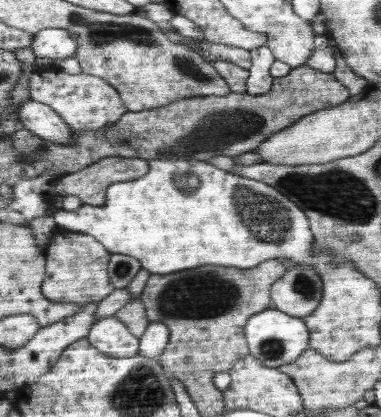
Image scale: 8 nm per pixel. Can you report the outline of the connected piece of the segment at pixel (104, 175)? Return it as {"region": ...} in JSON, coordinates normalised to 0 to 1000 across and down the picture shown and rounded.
{"region":[[[273,376],[205,412],[163,422],[142,444],[139,465],[205,470],[215,492],[265,494],[276,489],[289,441],[357,432],[388,408],[394,396],[373,379]]]}

